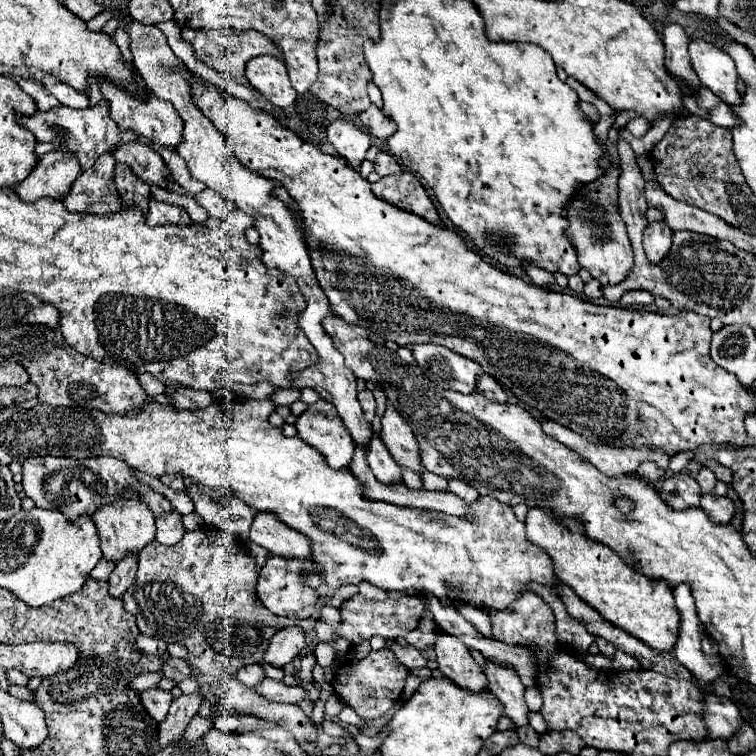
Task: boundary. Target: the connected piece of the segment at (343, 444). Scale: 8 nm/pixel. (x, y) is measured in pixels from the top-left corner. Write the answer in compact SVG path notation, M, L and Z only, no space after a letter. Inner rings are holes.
M319 399L303 415L297 417L297 435L311 447L315 447L331 469L349 469L355 453L355 443L347 433L339 413L329 401ZM315 411L333 415L313 415Z

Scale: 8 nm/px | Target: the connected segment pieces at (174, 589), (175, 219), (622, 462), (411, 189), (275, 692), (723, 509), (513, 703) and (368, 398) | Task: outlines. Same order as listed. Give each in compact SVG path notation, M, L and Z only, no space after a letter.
M199 527L187 531L177 545L161 545L151 541L139 553L139 569L133 587L123 597L127 613L135 615L143 635L161 639L165 643L179 643L187 649L187 661L199 673L211 677L235 675L241 667L261 663L271 637L283 629L279 619L271 615L256 599L255 588L259 569L245 545L229 533L215 533L215 529Z
M151 199L149 203L149 213L147 213L147 225L189 225L191 219L183 207L161 203L157 199Z
M543 421L543 431L553 437L555 441L567 445L575 453L583 455L591 465L595 465L601 473L609 477L619 475L635 475L639 463L653 461L661 469L669 469L669 457L661 453L659 449L651 451L647 447L636 449L635 447L615 447L615 445L591 445L589 441L583 441L577 433L571 433L571 429L565 429L559 423Z
M401 171L397 175L381 177L377 183L371 185L371 191L375 193L375 197L387 203L411 211L433 225L439 225L439 215L435 211L435 205L413 173Z
M265 677L259 685L257 691L269 699L269 701L277 701L277 703L301 703L305 699L305 691L295 685L295 687L287 687L283 681L275 681Z
M703 493L701 509L711 517L713 523L729 523L735 513L733 501L727 497L719 497L715 493Z
M487 663L485 675L489 679L489 691L503 705L503 715L511 719L513 729L529 725L529 709L523 699L525 687L519 675L513 669L501 667L495 663Z
M369 389L361 391L359 393L359 403L361 403L361 409L365 413L365 419L371 423L373 417L375 417L375 397L373 397L373 393Z

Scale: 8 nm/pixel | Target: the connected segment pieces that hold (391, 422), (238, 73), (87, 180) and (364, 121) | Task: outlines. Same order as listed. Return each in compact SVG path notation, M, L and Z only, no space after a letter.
M387 405L381 425L383 425L381 439L383 439L385 447L389 449L391 457L397 461L397 465L407 467L415 473L421 473L423 463L419 457L419 443L411 431L411 427L397 413L397 409L393 409L393 405Z
M181 29L181 37L193 47L195 57L205 63L207 67L211 67L213 71L221 73L223 79L231 79L231 81L243 81L243 67L249 59L257 57L257 55L275 55L279 59L283 59L283 55L277 51L277 47L261 33L255 31L247 31L247 33L227 33L227 29L215 29L215 31L201 31L201 29Z
M101 155L97 163L75 181L71 193L63 199L63 205L75 213L111 215L121 211L113 187L113 167L113 155Z
M371 105L367 111L359 113L359 121L369 135L373 135L381 141L387 141L395 133L395 125L391 123L391 119L387 119L383 115L383 111L375 105Z

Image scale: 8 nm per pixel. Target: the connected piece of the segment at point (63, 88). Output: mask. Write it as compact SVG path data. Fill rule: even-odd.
M45 77L41 83L43 83L43 87L47 87L47 91L51 95L55 95L59 99L61 105L71 107L71 109L87 109L87 105L89 105L87 95L71 89L69 85L63 85L61 81L55 81L55 77Z

